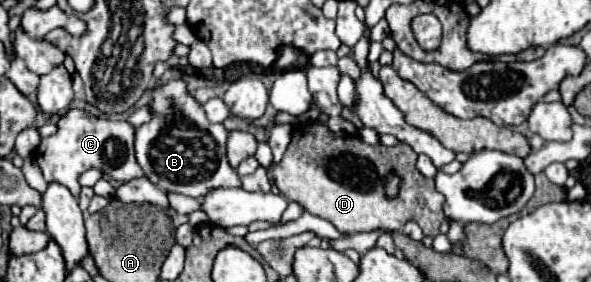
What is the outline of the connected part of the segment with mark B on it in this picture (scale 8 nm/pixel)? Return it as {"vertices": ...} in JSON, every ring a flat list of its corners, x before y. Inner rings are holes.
{"vertices":[[169,81,161,85,153,93,153,119,137,129,137,161,143,167,147,179,163,189,163,191,173,191,173,193,183,193,189,197,203,197,211,187,241,187,241,177,239,173,229,165,227,161,227,137,229,131,223,125,215,125,205,117,203,107,187,93,185,81]]}

